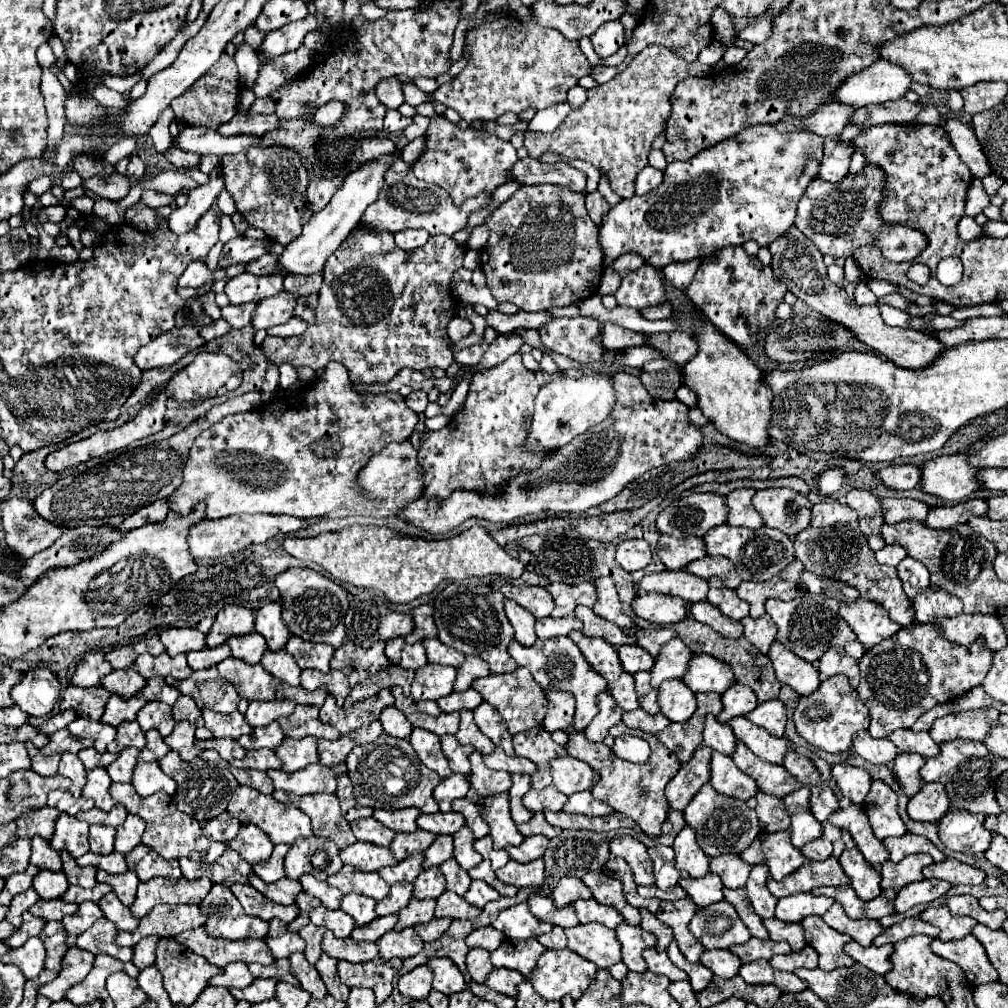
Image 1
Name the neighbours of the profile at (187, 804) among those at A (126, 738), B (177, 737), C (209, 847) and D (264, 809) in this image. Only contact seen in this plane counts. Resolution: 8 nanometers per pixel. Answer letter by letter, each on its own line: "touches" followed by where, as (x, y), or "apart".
A: apart
B: touches (182, 758)
C: touches (185, 812)
D: touches (231, 796)

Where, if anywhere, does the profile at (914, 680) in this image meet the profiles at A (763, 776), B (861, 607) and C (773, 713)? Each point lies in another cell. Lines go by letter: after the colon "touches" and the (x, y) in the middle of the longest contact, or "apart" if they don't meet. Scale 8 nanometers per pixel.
A: apart
B: touches (884, 640)
C: apart

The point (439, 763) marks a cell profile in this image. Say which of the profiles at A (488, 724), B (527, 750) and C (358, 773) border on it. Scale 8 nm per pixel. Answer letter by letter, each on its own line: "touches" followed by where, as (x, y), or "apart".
A: apart
B: apart
C: touches (422, 761)

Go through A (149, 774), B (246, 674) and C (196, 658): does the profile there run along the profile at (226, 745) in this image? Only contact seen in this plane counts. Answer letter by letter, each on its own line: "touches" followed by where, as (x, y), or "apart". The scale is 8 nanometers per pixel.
A: apart
B: apart
C: apart

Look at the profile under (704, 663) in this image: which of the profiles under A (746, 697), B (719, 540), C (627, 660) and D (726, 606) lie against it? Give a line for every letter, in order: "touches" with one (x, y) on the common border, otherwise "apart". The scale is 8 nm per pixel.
A: touches (728, 687)
B: apart
C: apart
D: apart

